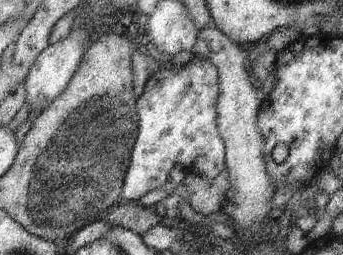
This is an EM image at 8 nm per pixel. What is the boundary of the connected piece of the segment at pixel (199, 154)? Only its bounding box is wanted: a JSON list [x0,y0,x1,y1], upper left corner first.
[123,56,225,200]

